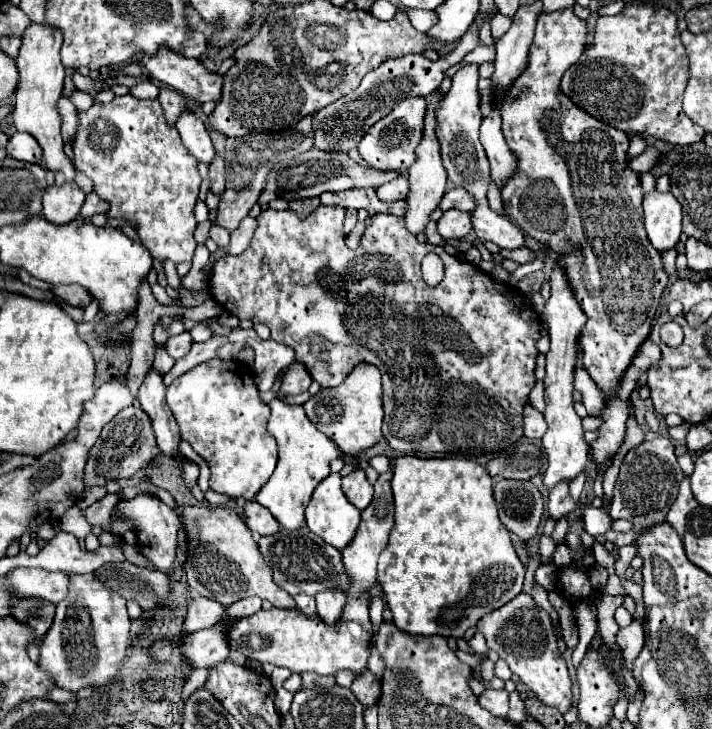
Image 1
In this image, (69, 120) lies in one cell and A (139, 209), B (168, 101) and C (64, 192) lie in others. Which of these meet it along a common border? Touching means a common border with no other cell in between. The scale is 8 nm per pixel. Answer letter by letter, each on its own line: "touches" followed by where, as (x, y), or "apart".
A: touches (76, 127)
B: apart
C: apart

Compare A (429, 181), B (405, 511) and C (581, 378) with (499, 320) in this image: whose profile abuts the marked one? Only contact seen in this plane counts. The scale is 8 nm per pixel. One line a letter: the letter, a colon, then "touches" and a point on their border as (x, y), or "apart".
A: touches (406, 227)
B: touches (442, 455)
C: apart

